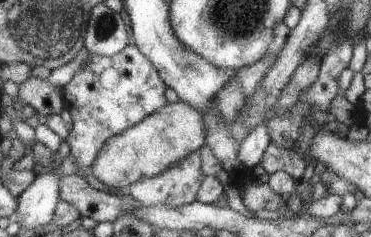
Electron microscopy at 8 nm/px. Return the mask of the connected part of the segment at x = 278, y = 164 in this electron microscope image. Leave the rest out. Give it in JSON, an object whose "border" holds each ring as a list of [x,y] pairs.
{"border":[[[272,143],[269,149],[265,151],[263,161],[261,161],[260,164],[267,169],[267,173],[270,173],[270,175],[278,171],[285,171],[285,173],[291,175],[293,179],[299,181],[299,179],[303,179],[309,162],[305,161],[299,153],[289,151],[289,149],[283,149],[283,147],[279,147],[277,143]]]}

